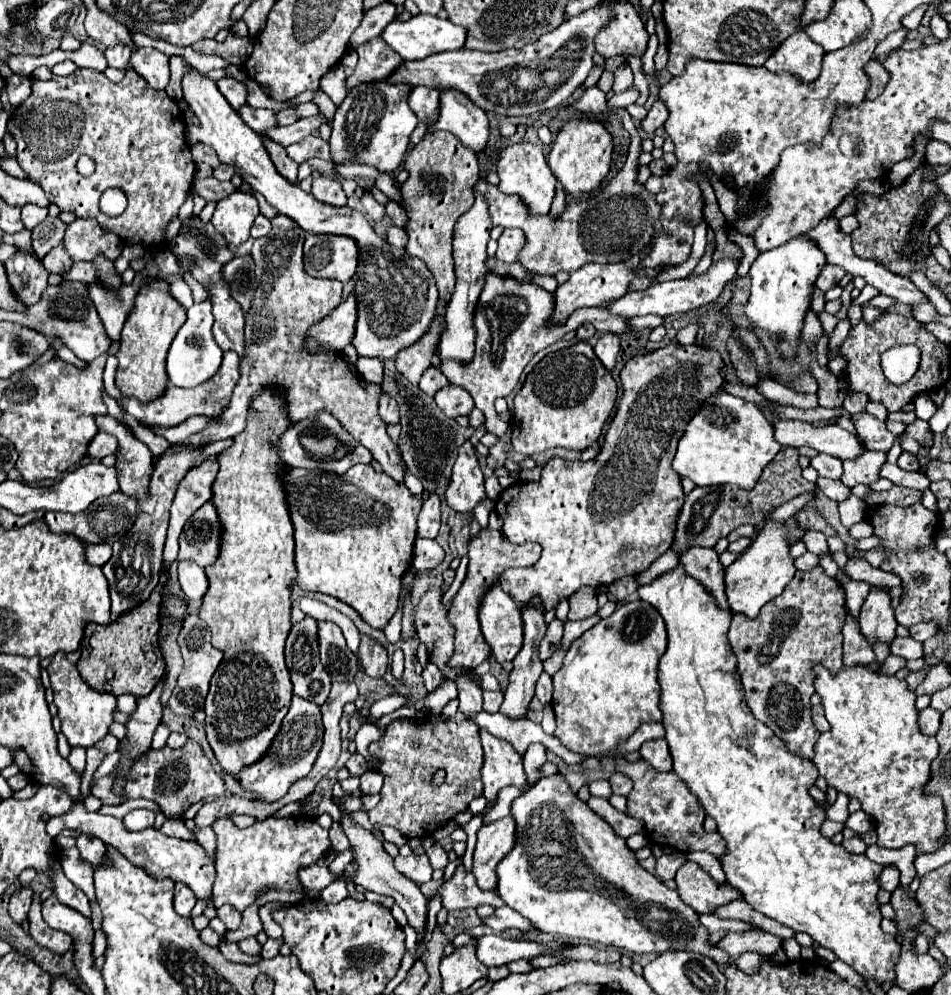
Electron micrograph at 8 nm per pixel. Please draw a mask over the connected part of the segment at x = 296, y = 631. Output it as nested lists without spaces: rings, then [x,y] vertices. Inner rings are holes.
[[[306,616],[298,624],[292,626],[288,638],[286,638],[286,666],[292,676],[294,694],[306,700],[312,700],[314,704],[322,706],[330,692],[330,674],[320,664],[320,644],[318,644],[318,620],[312,616]]]

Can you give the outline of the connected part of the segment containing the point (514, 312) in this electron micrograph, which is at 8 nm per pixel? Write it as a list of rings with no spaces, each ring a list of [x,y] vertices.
[[[494,272],[486,274],[486,282],[474,310],[476,354],[466,364],[450,358],[442,360],[440,370],[452,384],[466,388],[472,394],[476,408],[480,408],[486,416],[484,426],[488,428],[488,432],[498,436],[508,432],[508,424],[502,422],[494,410],[494,400],[510,394],[516,388],[516,384],[520,382],[520,374],[536,352],[556,344],[566,332],[576,330],[584,322],[590,322],[598,332],[626,332],[626,318],[614,316],[604,308],[580,308],[574,310],[564,322],[552,322],[554,308],[554,296],[544,288],[528,282],[516,282],[514,278],[504,278]]]

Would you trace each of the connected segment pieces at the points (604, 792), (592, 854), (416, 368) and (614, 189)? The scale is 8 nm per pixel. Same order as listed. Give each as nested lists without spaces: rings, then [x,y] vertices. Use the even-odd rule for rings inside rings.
[[[608,780],[592,782],[592,784],[590,784],[590,794],[594,794],[594,796],[602,796],[602,798],[610,798],[610,796],[612,796],[610,782],[608,782]]]
[[[562,772],[540,778],[526,794],[516,798],[512,802],[510,816],[516,824],[516,844],[496,866],[496,892],[510,908],[526,914],[526,918],[538,924],[540,930],[558,934],[566,940],[586,938],[594,944],[626,948],[634,954],[696,950],[714,958],[720,966],[728,964],[726,954],[708,944],[708,932],[698,924],[696,912],[680,900],[676,890],[666,888],[656,876],[638,864],[626,838],[618,836],[614,828],[588,806],[588,802],[578,798]]]
[[[434,318],[434,322],[430,324],[430,334],[426,334],[426,338],[422,338],[422,342],[416,342],[414,346],[410,346],[410,348],[402,350],[402,354],[398,354],[398,358],[396,358],[398,372],[402,376],[406,376],[410,382],[418,384],[420,376],[430,366],[430,356],[436,350],[438,340],[440,340],[440,328],[438,328],[438,318]]]
[[[598,86],[588,88],[572,106],[572,110],[580,116],[598,116],[598,114],[614,114],[620,118],[622,126],[628,130],[632,144],[628,149],[628,158],[624,168],[612,178],[610,186],[596,192],[590,198],[582,198],[580,202],[568,204],[560,220],[546,218],[530,218],[526,210],[522,208],[522,202],[518,198],[512,198],[508,194],[502,194],[494,184],[488,180],[478,180],[472,186],[472,192],[482,194],[488,202],[488,212],[494,226],[504,228],[520,228],[526,234],[526,246],[520,254],[520,264],[536,274],[548,274],[554,276],[560,270],[574,272],[582,268],[588,262],[618,262],[618,258],[628,258],[630,254],[638,254],[638,250],[644,250],[650,246],[650,238],[654,238],[654,218],[658,218],[658,204],[654,198],[650,198],[650,192],[636,182],[636,170],[638,170],[638,154],[640,148],[640,134],[632,122],[628,110],[624,108],[610,108],[606,102],[604,92]]]

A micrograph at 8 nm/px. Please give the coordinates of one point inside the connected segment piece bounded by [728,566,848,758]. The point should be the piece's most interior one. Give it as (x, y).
(775, 651)

